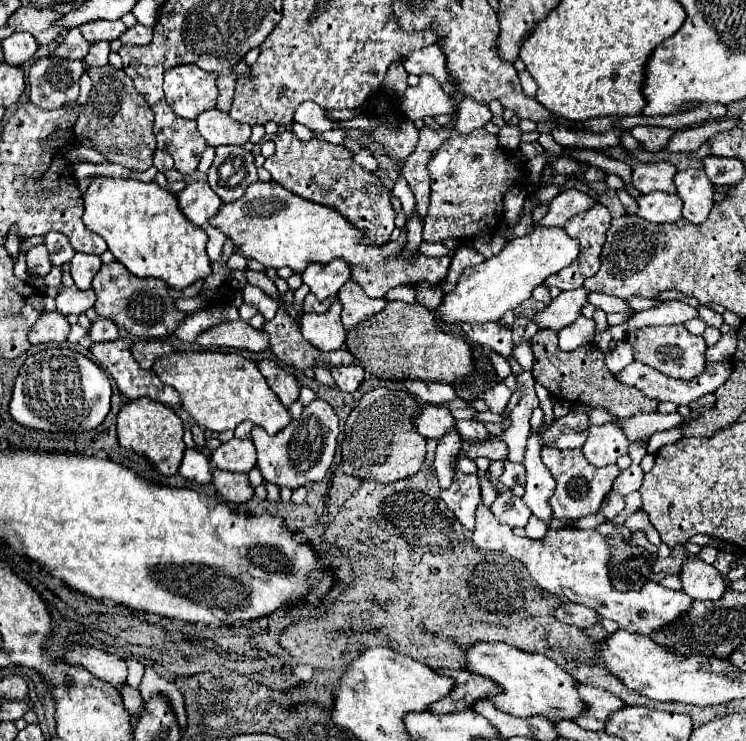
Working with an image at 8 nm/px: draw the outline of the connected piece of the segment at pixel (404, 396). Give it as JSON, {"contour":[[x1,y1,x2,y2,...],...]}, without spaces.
{"contour":[[386,387,374,389,366,393,360,403,352,409,346,425,344,425,344,439,342,439,342,473,352,475,358,479,372,479,378,483,394,483,406,477,412,477,420,471,426,455,426,439,414,431,412,419,420,411,420,405,412,395,406,391,390,391]]}

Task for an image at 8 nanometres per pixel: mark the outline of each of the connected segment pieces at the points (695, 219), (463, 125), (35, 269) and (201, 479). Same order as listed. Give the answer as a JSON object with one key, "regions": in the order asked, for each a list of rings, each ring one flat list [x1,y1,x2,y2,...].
{"regions":[[[688,169,688,171,678,171,674,177,676,193,684,201,682,217,690,223,704,223,714,201,714,185,706,177,704,169]],[[464,99,458,105,458,119,454,123,454,131,466,135,466,133,472,133,474,129,484,127,490,119,492,119,492,115,486,105,480,105,472,99]],[[36,245,32,247,28,253,26,253,26,265,28,265,28,271,32,275,38,275,38,277,46,277,48,271,52,269,50,261,48,261,48,251,44,245]],[[186,449,184,451,184,459,182,465,178,469,178,473,184,479,196,481,196,483,210,483,212,481,212,469,210,469,210,461,204,453,200,453,198,449]]]}

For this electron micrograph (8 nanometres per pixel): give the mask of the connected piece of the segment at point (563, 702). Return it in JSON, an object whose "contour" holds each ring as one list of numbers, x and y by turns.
{"contour":[[476,643,466,649,466,661,470,671,490,677,504,689,504,693,490,697,504,713,516,717,544,715,550,723,560,723,564,719,574,721,586,713,586,705,578,695,578,681,544,655,526,653,504,643]]}

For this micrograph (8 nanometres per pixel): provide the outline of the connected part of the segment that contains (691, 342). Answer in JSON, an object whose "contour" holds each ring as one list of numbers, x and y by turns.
{"contour":[[648,325,634,329,626,341,634,349,634,361,640,361,662,375,668,375,672,379,682,379,690,381,696,375,700,375,706,367,706,343,702,335,692,335,684,325]]}

